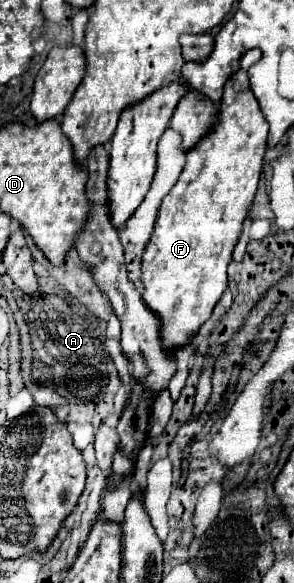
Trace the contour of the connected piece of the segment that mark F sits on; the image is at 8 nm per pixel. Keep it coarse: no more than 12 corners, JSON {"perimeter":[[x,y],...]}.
{"perimeter":[[240,58],[160,204],[142,298],[172,354],[228,288],[268,122]]}

